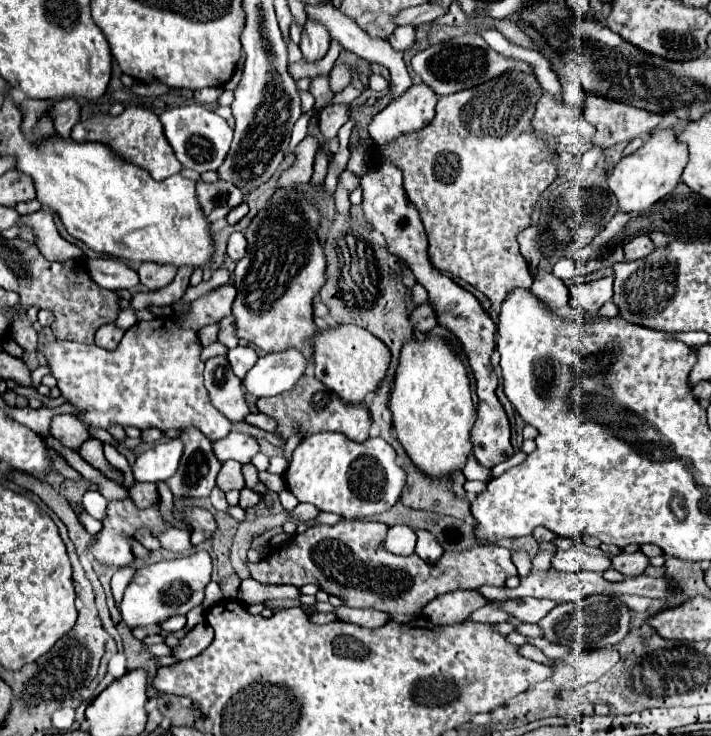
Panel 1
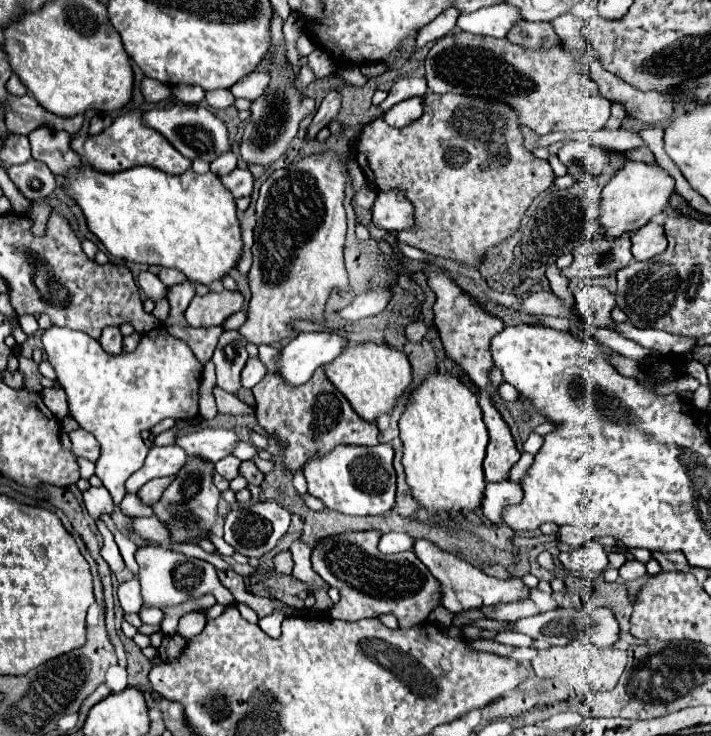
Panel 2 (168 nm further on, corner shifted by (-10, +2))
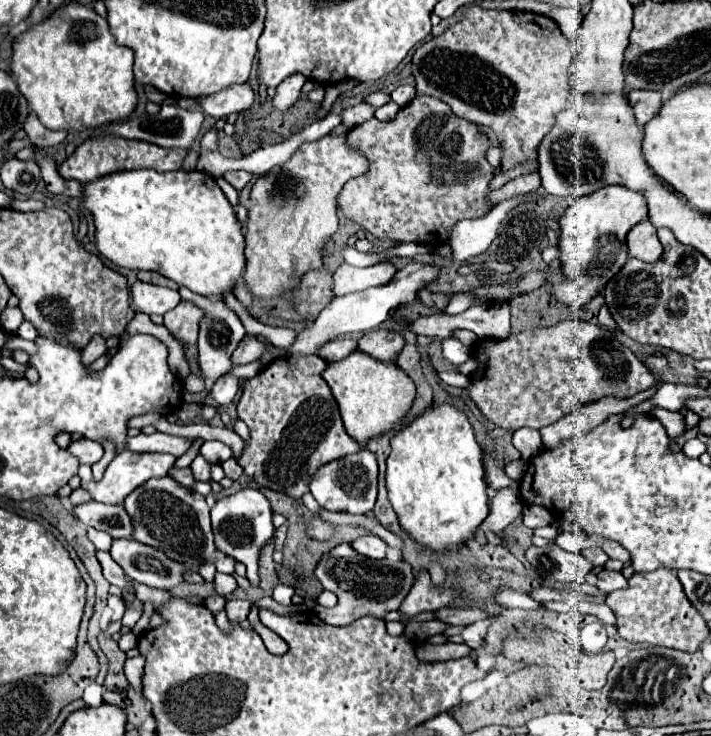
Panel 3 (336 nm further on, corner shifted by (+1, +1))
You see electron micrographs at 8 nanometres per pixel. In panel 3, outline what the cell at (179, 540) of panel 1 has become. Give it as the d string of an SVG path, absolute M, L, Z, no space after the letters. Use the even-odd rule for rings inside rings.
M88 501L74 507L72 511L84 525L106 531L110 533L112 539L132 537L132 519L128 517L122 505L104 505L104 503Z

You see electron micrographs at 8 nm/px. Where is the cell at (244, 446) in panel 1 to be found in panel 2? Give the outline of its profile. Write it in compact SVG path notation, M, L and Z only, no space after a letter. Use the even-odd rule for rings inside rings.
M205 428L199 432L179 436L175 440L175 444L179 444L187 452L189 458L201 458L205 462L217 462L223 456L229 456L231 448L239 440L241 438L233 430Z

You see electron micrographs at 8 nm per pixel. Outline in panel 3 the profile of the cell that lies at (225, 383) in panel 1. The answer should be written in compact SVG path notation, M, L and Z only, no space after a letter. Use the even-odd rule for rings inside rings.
M180 287L180 297L184 301L190 301L194 305L198 305L200 309L204 309L204 319L200 321L200 337L198 337L198 349L200 349L200 355L198 355L198 365L200 365L200 371L204 373L205 390L202 393L188 393L183 394L183 400L186 403L202 403L204 397L212 389L212 385L216 383L216 379L220 379L222 375L226 375L228 371L232 371L232 353L236 349L236 345L240 343L240 339L246 335L238 315L234 311L230 311L224 301L210 301L208 297L202 297L202 295L196 295L192 293L190 289L186 287Z

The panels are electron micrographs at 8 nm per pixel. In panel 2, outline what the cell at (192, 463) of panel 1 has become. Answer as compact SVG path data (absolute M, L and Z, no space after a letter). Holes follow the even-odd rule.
M187 460L177 478L163 492L163 496L151 506L153 514L167 526L171 542L195 542L197 538L207 538L207 534L215 526L217 502L221 496L211 476L213 476L213 464L207 464L203 460Z

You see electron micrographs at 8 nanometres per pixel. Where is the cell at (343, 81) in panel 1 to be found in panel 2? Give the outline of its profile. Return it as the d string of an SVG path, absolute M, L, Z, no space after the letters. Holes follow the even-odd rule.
M331 90L331 92L323 98L323 102L321 102L321 106L319 106L319 110L317 110L317 114L315 114L315 118L313 118L311 126L309 126L309 130L307 130L307 138L309 138L309 140L315 138L317 132L319 132L321 128L325 128L325 126L335 118L335 114L339 112L339 106L341 106L341 96L339 96L337 90Z

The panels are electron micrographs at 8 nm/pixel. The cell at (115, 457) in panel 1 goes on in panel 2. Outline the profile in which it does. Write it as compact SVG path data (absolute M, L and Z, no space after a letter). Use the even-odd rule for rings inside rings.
M133 494L125 495L120 504L120 509L123 514L127 516L130 515L130 517L135 517L135 514L138 514L142 517L149 517L154 515L151 508L142 504L137 495Z

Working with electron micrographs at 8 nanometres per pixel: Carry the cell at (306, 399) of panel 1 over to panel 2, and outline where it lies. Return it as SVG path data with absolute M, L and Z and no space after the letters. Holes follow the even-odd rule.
M323 368L301 386L287 384L277 374L267 374L255 388L255 416L261 428L279 440L283 448L283 466L289 472L301 470L309 460L329 454L339 444L375 446L379 444L379 430L375 424L361 420L347 398L329 382Z

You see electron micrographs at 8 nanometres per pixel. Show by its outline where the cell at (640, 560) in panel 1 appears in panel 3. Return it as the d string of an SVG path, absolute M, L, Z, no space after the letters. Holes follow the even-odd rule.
M602 569L598 573L598 583L596 587L600 589L600 593L612 593L616 589L624 589L628 585L626 577L622 575L622 571L610 571L610 569Z

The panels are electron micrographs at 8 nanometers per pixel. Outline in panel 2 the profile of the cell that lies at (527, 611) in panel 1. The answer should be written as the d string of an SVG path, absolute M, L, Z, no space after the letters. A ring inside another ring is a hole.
M523 600L523 602L511 602L511 604L497 604L497 606L487 606L479 608L485 618L491 620L501 620L501 622L515 622L519 618L535 616L539 614L539 608L533 604L533 600Z

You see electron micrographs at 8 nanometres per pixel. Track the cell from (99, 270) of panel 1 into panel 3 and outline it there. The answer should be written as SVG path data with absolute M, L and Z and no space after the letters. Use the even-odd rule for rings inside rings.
M136 281L130 289L130 295L132 295L132 305L136 307L136 311L142 311L146 315L152 315L152 313L164 315L176 303L180 303L178 291L144 283L144 281Z

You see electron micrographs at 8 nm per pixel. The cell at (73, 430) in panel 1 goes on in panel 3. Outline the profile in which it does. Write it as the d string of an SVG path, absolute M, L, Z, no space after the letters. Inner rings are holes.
M76 439L70 443L68 451L80 461L80 463L86 463L86 465L94 465L96 461L100 461L100 457L104 455L104 449L102 445L98 445L96 441L90 441L90 439Z

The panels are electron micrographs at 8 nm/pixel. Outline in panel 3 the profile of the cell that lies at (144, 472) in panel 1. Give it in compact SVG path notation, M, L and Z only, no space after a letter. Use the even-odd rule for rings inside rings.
M126 451L126 453L120 453L120 455L114 457L114 461L108 465L102 481L98 481L98 483L92 481L92 473L88 471L86 464L80 465L78 477L82 479L82 487L92 495L94 501L118 505L118 503L124 501L124 497L128 497L136 487L140 487L148 479L164 477L168 473L168 469L174 465L174 461L176 461L176 457L172 457L168 453L132 453L132 451Z

